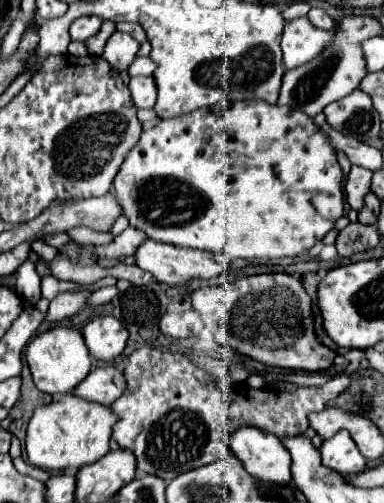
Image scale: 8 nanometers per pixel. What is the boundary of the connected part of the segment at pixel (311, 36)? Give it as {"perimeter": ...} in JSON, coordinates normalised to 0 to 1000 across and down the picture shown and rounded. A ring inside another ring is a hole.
{"perimeter":[[[771,34],[740,46],[734,70],[734,105],[745,137],[766,137],[792,121],[807,121],[865,82],[865,62],[844,62],[818,54],[802,34]]]}

